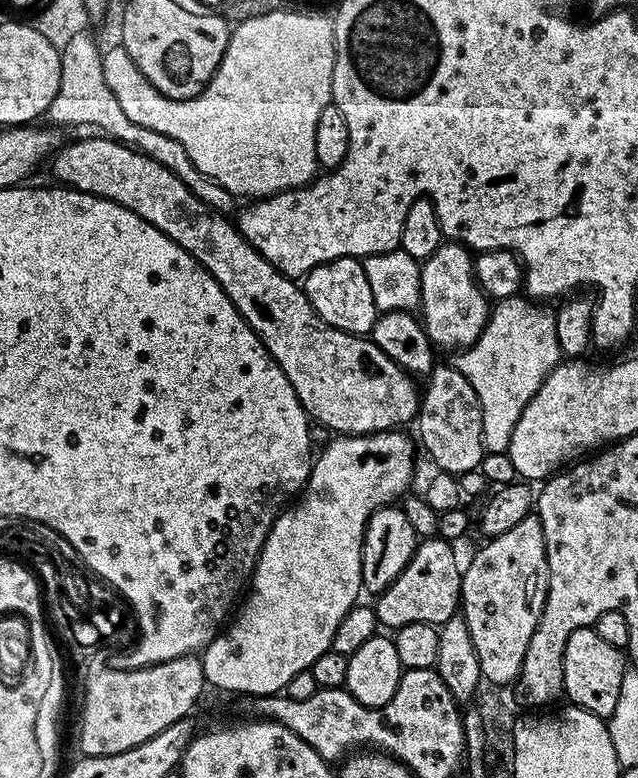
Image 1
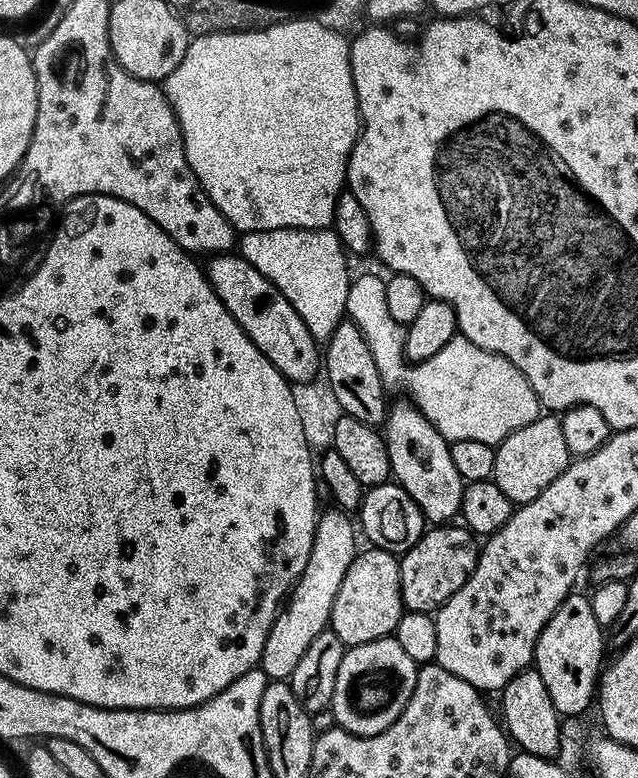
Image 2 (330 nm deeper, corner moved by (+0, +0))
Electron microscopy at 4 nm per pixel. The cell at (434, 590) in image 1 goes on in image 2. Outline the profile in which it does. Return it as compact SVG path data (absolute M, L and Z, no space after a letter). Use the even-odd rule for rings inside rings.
M368 546L364 552L357 551L350 562L350 570L346 570L346 578L342 578L342 586L338 586L338 598L334 598L330 631L338 634L346 646L365 644L371 640L382 640L391 637L395 633L401 616L406 609L402 602L402 590L400 589L400 561L395 555L384 549Z

